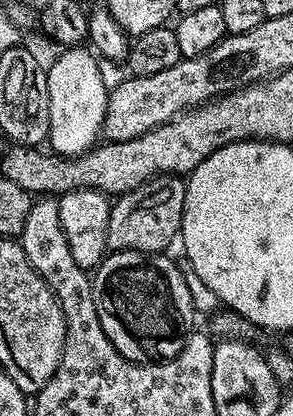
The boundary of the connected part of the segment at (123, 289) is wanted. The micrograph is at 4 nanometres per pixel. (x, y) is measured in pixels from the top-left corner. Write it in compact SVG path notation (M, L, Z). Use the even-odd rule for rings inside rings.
M114 251L106 254L100 265L92 272L93 300L103 333L111 345L124 359L133 363L155 363L175 357L185 344L185 337L194 330L193 294L194 288L183 281L180 266L168 259L169 255L145 254L133 251Z

